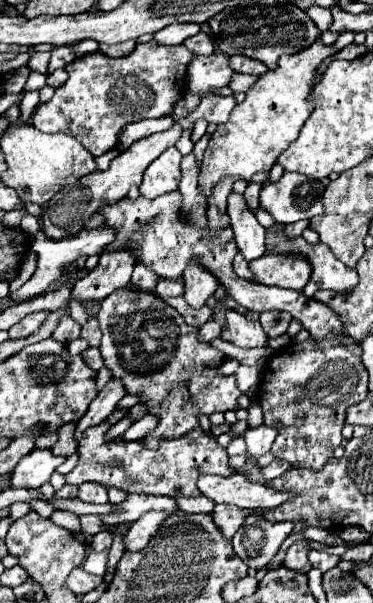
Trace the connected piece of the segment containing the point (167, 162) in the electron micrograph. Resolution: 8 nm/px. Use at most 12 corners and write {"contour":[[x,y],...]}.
{"contour":[[168,147],[146,171],[140,193],[178,189],[180,151]]}

